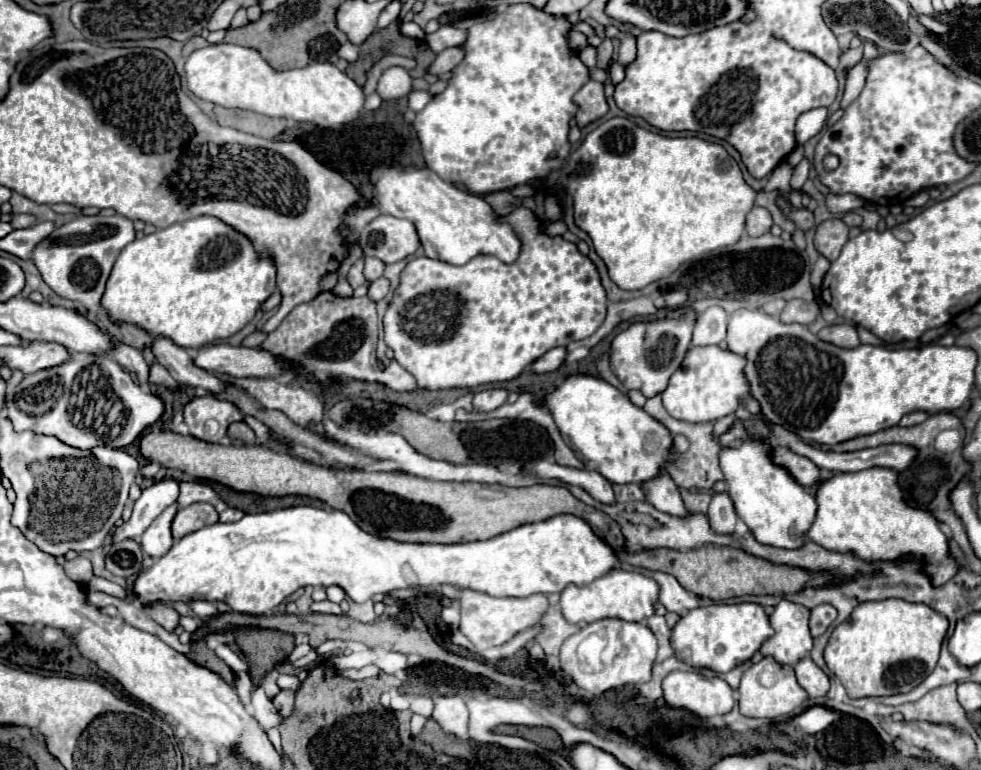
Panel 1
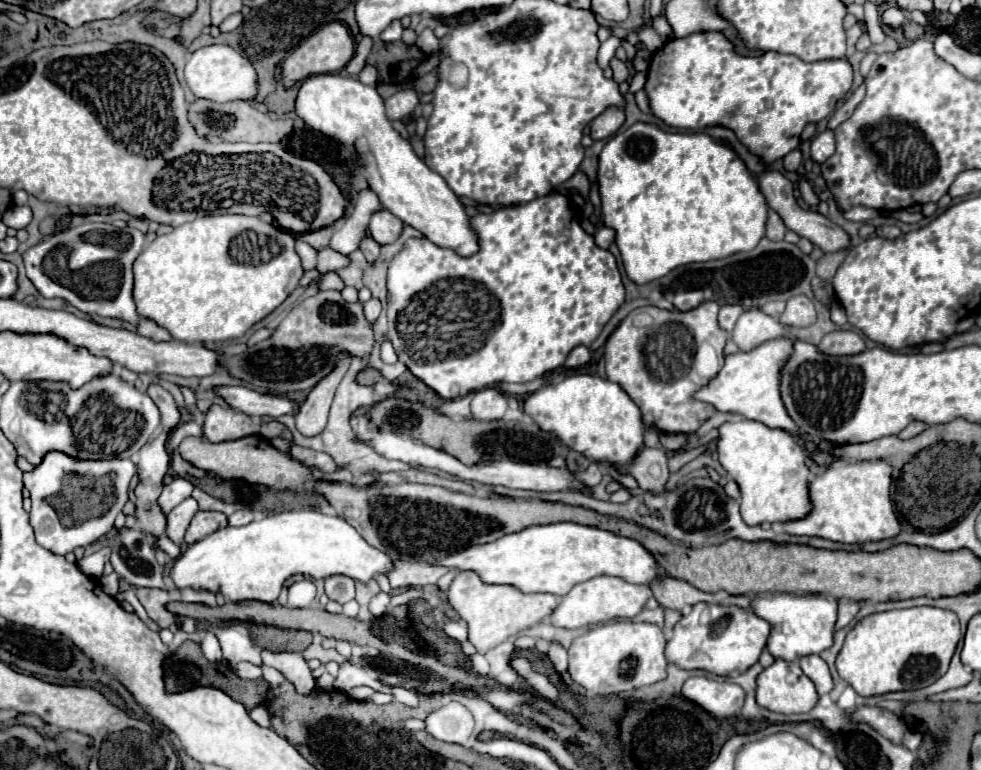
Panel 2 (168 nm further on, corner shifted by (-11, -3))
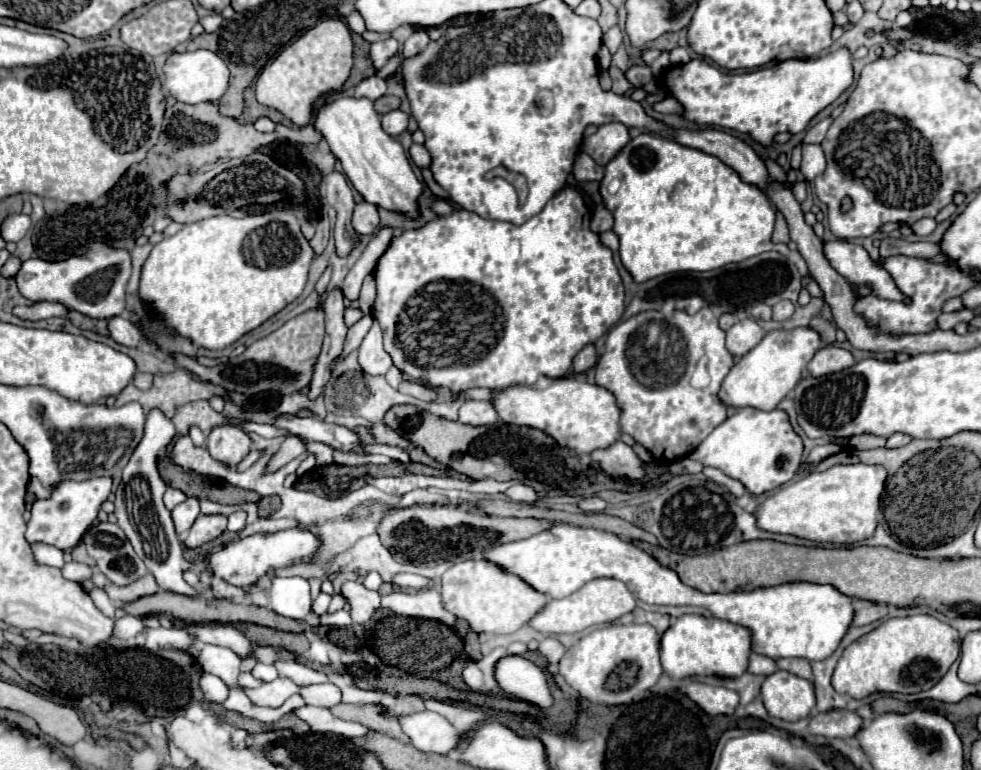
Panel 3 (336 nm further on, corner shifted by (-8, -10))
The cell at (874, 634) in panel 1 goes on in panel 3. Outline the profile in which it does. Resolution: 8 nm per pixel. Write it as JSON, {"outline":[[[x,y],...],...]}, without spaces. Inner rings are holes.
{"outline":[[[932,615],[888,619],[844,649],[832,677],[832,687],[854,699],[864,699],[876,691],[920,693],[934,687],[946,675],[950,665],[958,659],[958,653],[958,631]]]}

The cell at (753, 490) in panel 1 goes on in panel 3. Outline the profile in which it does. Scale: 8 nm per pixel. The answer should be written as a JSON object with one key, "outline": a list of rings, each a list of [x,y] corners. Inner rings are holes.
{"outline":[[[754,407],[736,409],[724,423],[720,423],[692,453],[690,459],[702,465],[716,467],[724,475],[742,481],[742,485],[752,495],[762,495],[774,491],[776,487],[788,483],[800,467],[802,439],[794,431],[788,413],[782,409],[760,411]]]}

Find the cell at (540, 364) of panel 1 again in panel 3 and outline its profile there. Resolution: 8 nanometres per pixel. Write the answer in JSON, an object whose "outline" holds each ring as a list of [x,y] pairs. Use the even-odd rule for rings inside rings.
{"outline":[[[586,345],[586,347],[582,347],[582,351],[574,357],[574,371],[576,373],[584,373],[584,371],[588,371],[594,363],[596,363],[596,349],[594,349],[594,345]]]}

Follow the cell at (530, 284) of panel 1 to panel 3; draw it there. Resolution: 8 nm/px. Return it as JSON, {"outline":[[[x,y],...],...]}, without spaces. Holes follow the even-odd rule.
{"outline":[[[564,187],[558,191],[546,207],[530,217],[522,225],[512,225],[506,221],[482,219],[472,211],[458,209],[452,215],[438,217],[418,229],[408,229],[400,237],[394,237],[384,255],[378,259],[374,269],[376,277],[376,301],[374,301],[374,317],[378,319],[384,333],[384,349],[390,353],[394,365],[414,379],[428,381],[432,385],[448,387],[450,391],[466,391],[472,387],[488,387],[500,389],[514,383],[534,385],[538,377],[564,377],[572,367],[574,355],[588,343],[600,339],[612,325],[616,325],[624,311],[624,287],[618,275],[618,269],[612,261],[612,251],[600,243],[600,235],[590,229],[590,211],[584,203],[584,197],[572,189]]]}

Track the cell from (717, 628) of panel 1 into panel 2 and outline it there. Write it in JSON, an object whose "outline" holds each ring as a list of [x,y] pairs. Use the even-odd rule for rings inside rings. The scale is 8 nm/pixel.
{"outline":[[[695,604],[677,622],[673,638],[667,642],[667,658],[685,670],[707,670],[717,676],[739,676],[753,666],[767,646],[771,636],[769,622],[739,606]]]}

